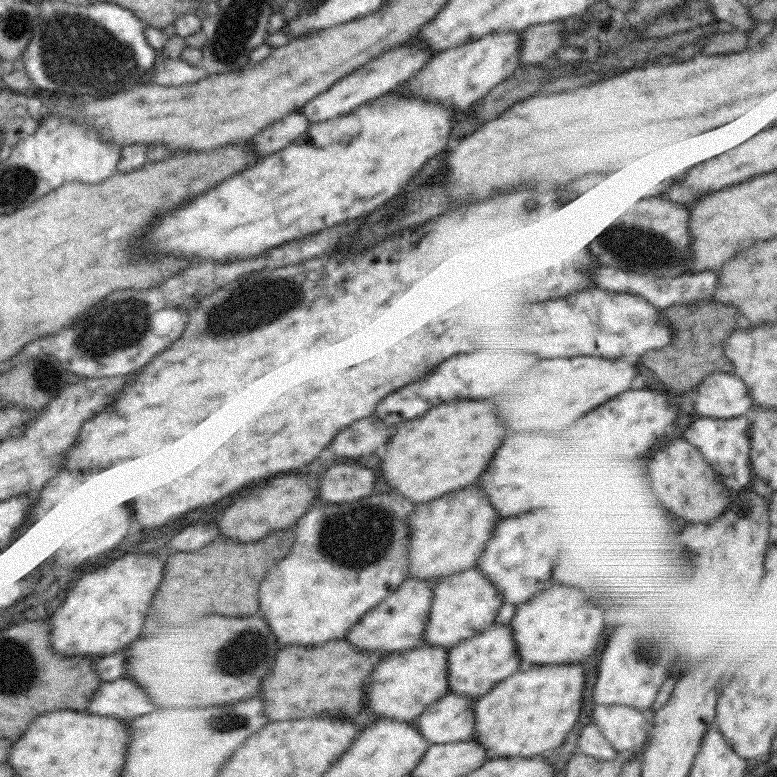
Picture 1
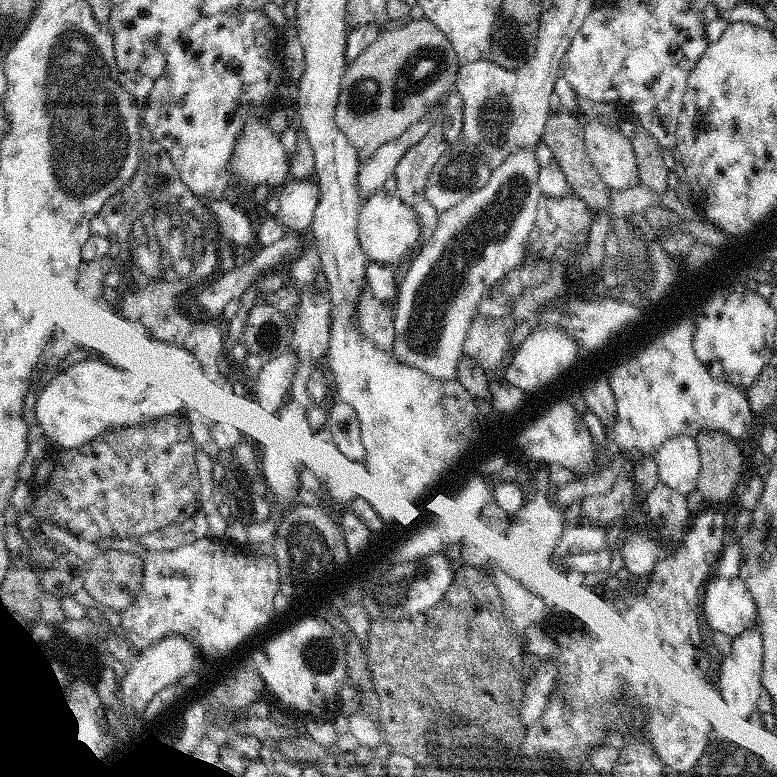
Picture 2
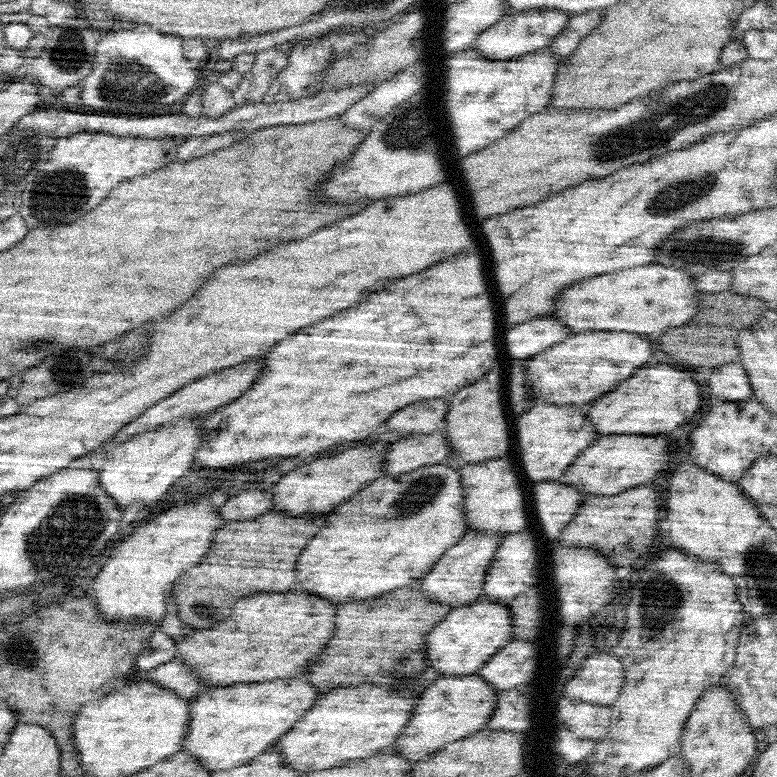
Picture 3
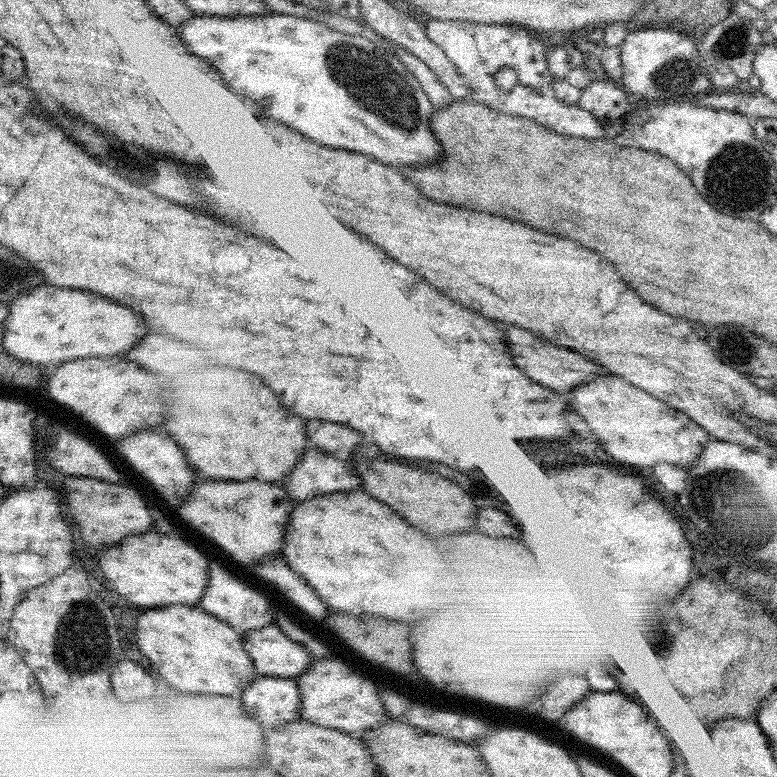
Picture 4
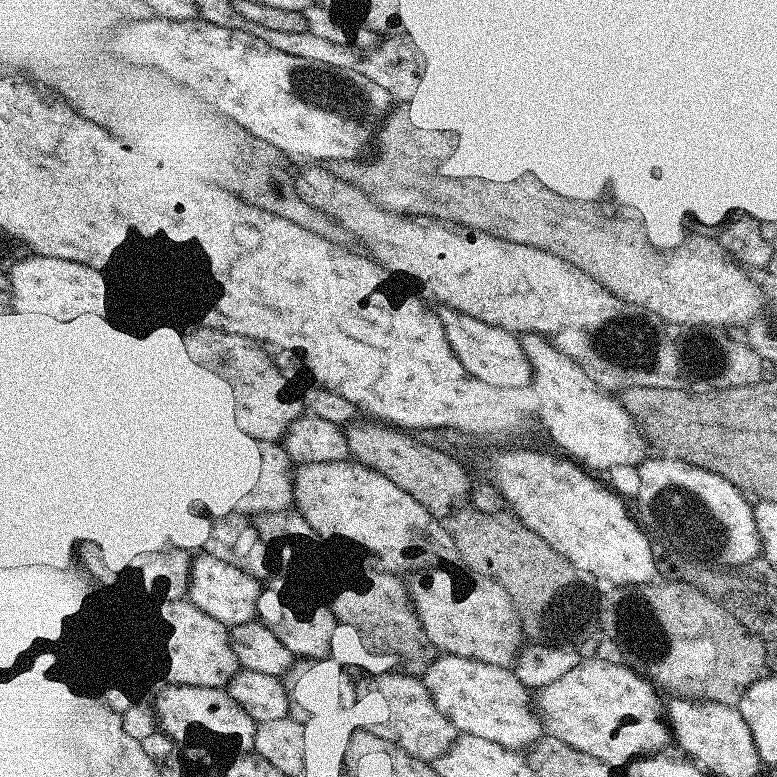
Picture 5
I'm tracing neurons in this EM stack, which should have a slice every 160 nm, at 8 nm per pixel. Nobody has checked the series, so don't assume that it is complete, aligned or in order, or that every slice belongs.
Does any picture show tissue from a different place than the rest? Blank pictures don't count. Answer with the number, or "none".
2

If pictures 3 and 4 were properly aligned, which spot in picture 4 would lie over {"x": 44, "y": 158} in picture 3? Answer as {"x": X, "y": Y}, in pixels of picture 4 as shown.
{"x": 764, "y": 142}

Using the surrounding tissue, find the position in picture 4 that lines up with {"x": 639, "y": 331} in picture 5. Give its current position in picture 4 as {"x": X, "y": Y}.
{"x": 660, "y": 319}

